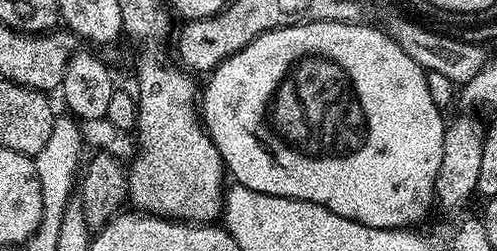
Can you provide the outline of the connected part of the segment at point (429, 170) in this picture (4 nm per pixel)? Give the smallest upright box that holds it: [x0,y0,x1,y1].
[199,22,447,230]

